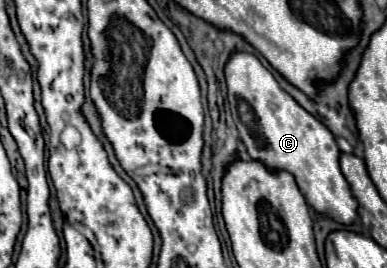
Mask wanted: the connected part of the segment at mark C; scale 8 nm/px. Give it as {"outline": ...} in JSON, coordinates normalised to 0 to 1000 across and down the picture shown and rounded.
{"outline":[[[597,198],[581,243],[581,302],[602,451],[643,586],[680,601],[700,631],[757,646],[778,720],[814,787],[907,840],[922,802],[922,743],[881,646],[881,563],[860,496],[819,437],[788,414],[747,347],[736,347],[711,287],[649,198]]]}

